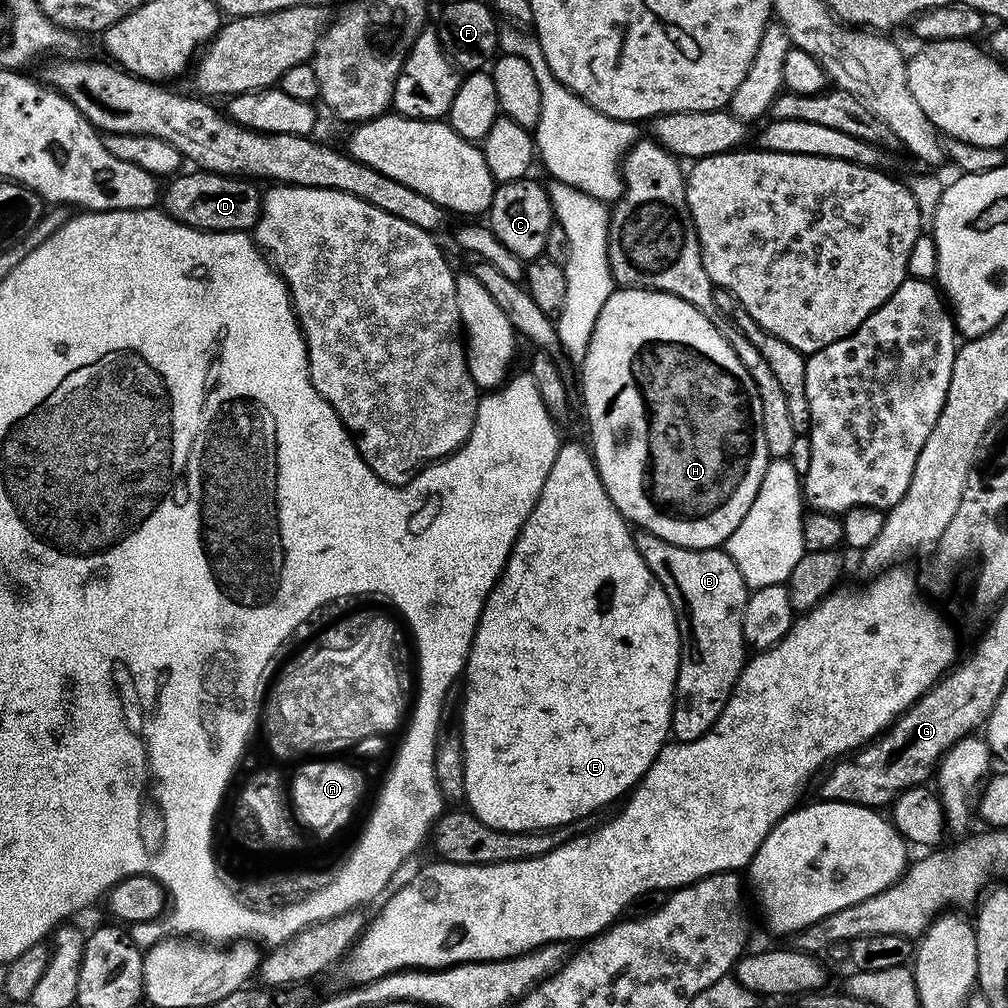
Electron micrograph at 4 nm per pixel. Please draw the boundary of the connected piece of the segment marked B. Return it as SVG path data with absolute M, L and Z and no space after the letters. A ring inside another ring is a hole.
M643 530L637 531L635 537L638 554L642 554L646 566L650 566L654 578L658 578L662 590L666 590L674 606L680 631L680 665L676 675L676 698L672 701L671 735L682 744L694 742L702 738L702 734L709 732L714 722L718 722L745 666L746 645L742 634L742 614L748 605L750 589L742 574L738 574L738 566L734 566L723 547L683 548L659 540L654 534Z

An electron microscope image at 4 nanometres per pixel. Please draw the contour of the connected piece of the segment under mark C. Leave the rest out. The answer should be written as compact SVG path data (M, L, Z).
M530 179L497 183L486 213L487 227L492 229L498 242L502 242L502 246L506 246L510 254L525 262L544 255L546 238L550 235L550 226L554 222L552 199L548 196L548 188Z

